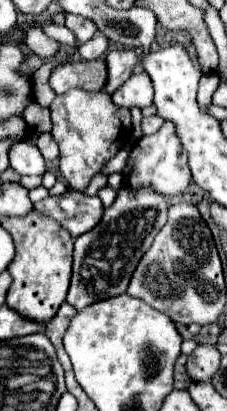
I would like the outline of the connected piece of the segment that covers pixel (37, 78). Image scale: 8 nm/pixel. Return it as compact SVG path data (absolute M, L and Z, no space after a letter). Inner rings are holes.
M61 58L61 60L51 60L44 63L34 75L34 100L43 107L49 108L56 97L55 92L49 86L49 75L59 64L71 62L71 58Z

